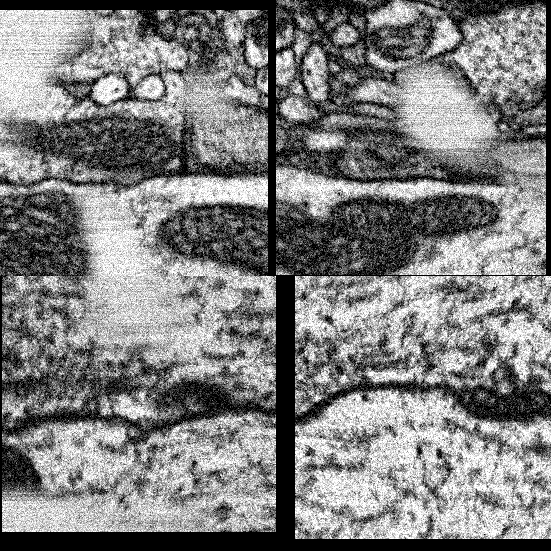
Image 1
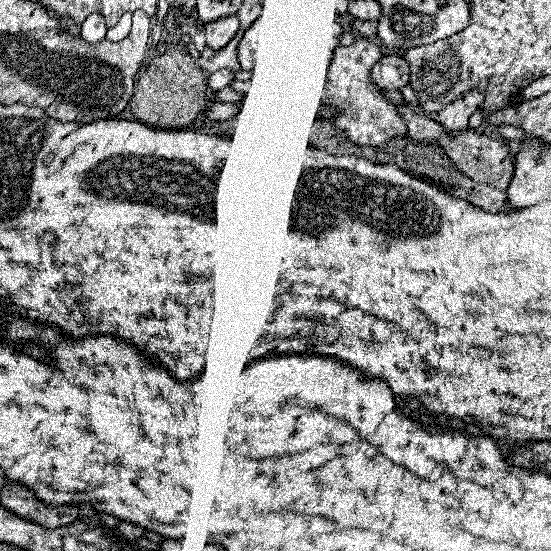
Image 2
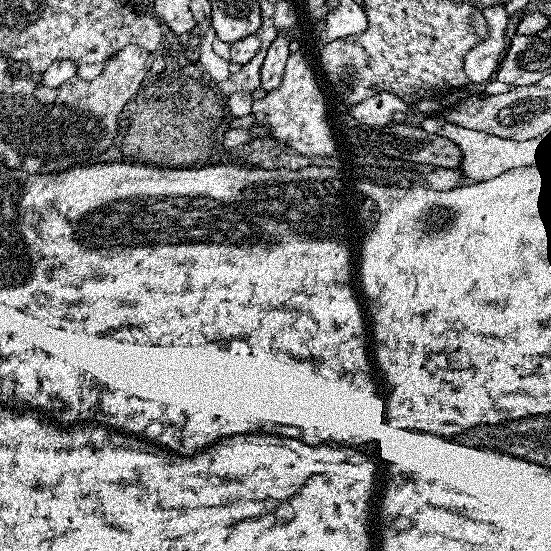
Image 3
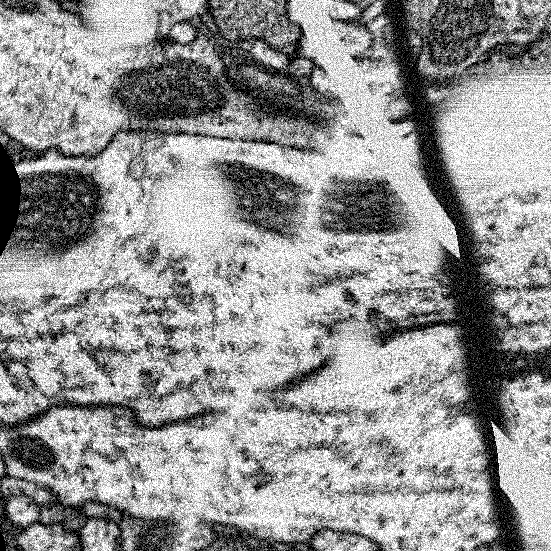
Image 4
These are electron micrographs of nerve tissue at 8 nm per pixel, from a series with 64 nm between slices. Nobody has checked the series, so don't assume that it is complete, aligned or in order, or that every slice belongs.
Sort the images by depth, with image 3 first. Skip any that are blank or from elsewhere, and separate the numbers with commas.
3, 2, 1, 4

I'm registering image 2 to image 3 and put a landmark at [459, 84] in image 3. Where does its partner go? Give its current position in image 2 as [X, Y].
[545, 70]

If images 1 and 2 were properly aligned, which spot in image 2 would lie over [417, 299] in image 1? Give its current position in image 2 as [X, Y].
[365, 286]

